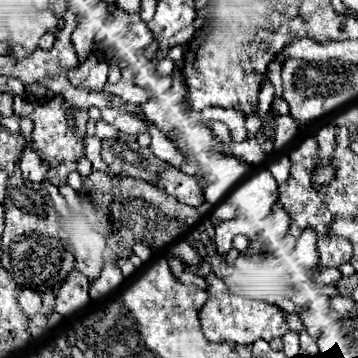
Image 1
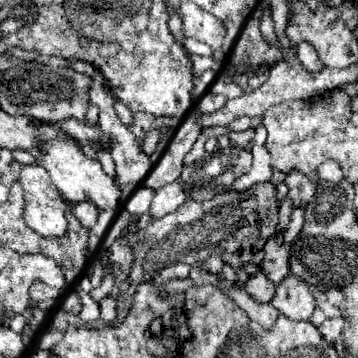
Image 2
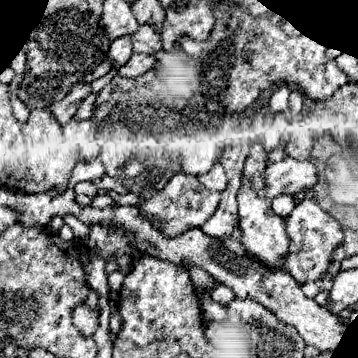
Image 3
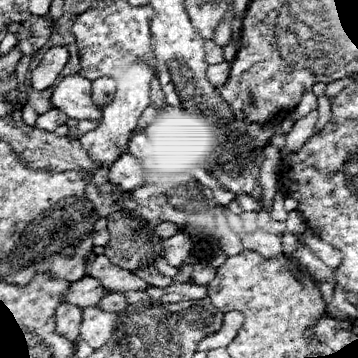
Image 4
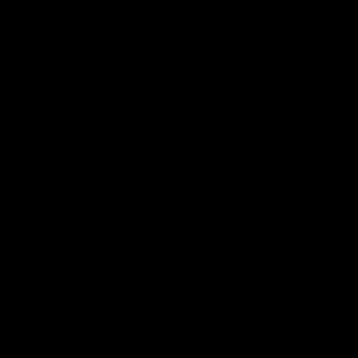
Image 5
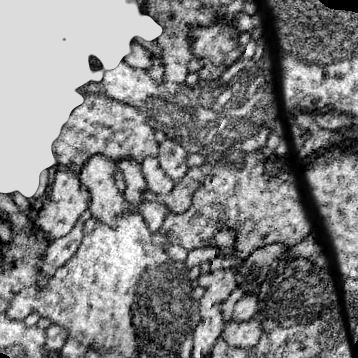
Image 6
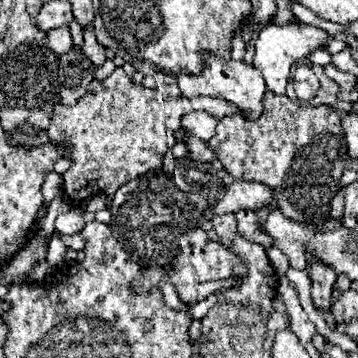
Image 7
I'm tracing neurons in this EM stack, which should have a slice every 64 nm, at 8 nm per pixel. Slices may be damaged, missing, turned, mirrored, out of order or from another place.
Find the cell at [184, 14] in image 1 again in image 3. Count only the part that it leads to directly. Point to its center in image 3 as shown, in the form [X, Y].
[87, 320]

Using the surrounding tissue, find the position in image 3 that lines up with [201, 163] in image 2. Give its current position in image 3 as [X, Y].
[141, 180]

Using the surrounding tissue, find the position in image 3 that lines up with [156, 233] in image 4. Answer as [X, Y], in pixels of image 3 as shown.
[137, 125]

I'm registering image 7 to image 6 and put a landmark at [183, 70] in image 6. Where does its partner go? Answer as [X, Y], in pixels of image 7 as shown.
[216, 232]

